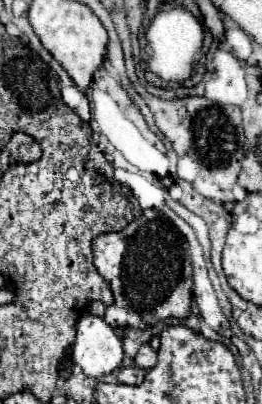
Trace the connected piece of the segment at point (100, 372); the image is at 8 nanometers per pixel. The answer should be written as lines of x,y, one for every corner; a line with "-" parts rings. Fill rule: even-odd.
85,313
75,327
71,359
85,375
99,379
121,365
121,339
101,317

